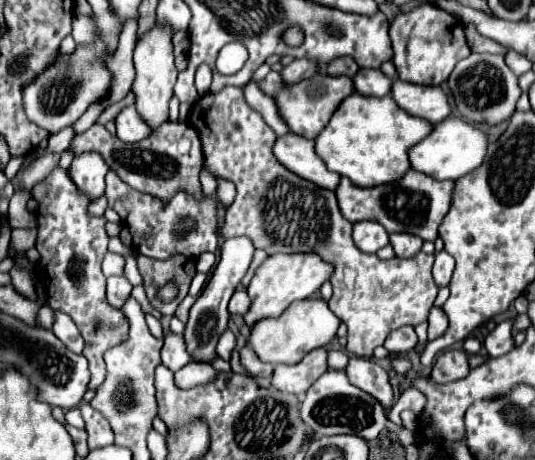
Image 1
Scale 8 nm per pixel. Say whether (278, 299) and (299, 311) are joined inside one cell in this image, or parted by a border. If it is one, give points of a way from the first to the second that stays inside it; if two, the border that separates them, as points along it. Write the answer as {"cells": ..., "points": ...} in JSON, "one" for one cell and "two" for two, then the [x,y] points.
{"cells":"two","points":[[251,329],[260,320],[281,316],[282,312],[285,312],[291,303],[316,295]]}

